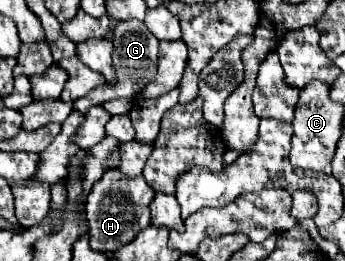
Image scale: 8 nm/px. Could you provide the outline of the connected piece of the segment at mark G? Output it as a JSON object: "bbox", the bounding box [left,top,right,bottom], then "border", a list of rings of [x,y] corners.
{"bbox":[74,19,158,113],"border":[[[130,19],[130,21],[120,21],[116,27],[114,27],[114,53],[112,53],[112,59],[114,59],[114,67],[116,67],[116,73],[118,73],[118,83],[116,85],[100,85],[96,89],[92,89],[88,95],[84,95],[82,99],[74,101],[74,111],[80,111],[80,113],[86,113],[88,107],[94,107],[94,105],[100,105],[104,101],[110,101],[110,99],[122,99],[122,97],[136,97],[140,93],[140,89],[150,83],[154,77],[156,77],[156,63],[158,63],[158,41],[152,33],[148,33],[146,25],[136,21],[136,19]]]}

